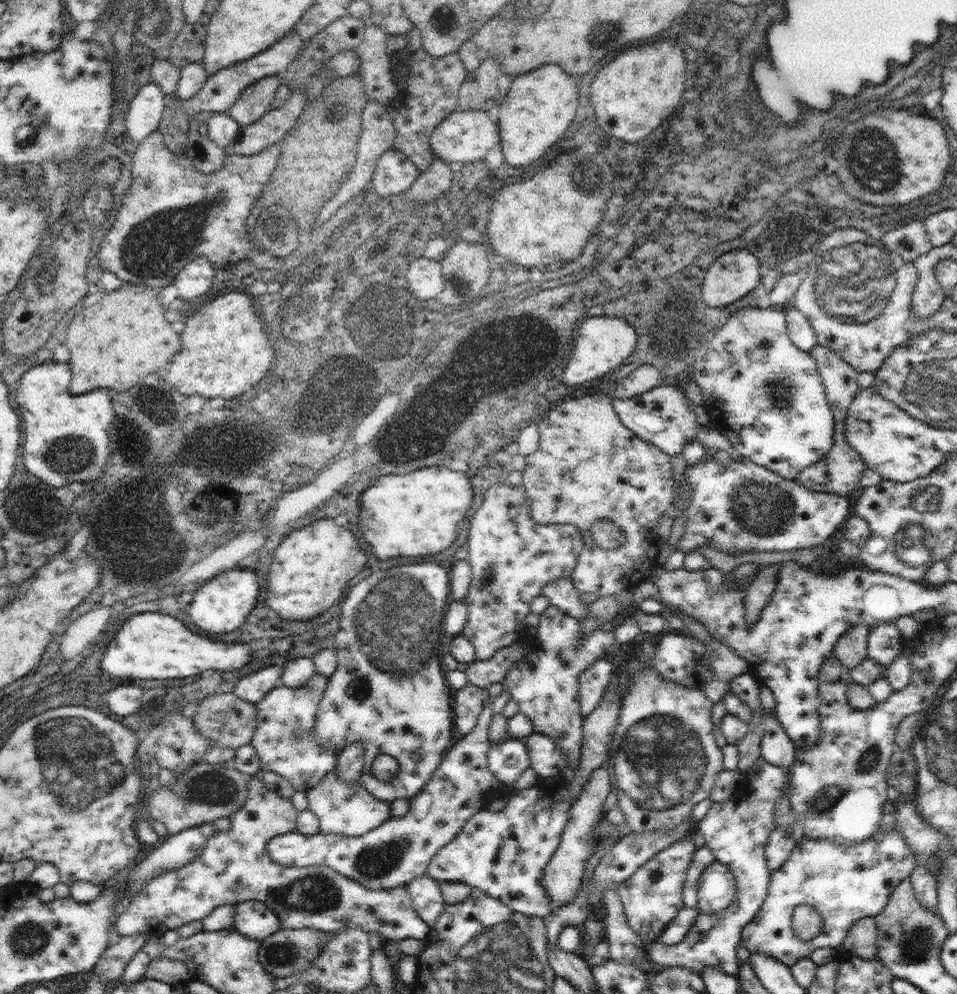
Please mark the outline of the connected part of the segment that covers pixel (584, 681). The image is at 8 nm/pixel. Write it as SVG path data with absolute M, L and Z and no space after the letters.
M600 658L580 673L579 702L584 719L598 707L604 697L612 671L615 671L612 663Z

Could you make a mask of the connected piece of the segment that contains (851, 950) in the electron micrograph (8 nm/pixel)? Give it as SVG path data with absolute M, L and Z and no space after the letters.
M866 916L857 920L841 944L841 953L858 956L864 960L877 959L878 927L875 917Z

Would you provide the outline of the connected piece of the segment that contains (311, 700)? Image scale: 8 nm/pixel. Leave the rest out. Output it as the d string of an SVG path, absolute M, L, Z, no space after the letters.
M318 673L299 688L278 686L257 703L257 728L251 745L260 760L260 770L274 772L286 779L297 791L307 792L334 770L341 752L323 750L315 740L316 712L330 678Z

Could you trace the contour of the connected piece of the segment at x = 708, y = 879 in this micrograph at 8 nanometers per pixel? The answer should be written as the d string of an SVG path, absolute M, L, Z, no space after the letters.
M714 861L703 870L697 892L697 906L701 912L716 914L729 908L736 892L736 879L729 868Z

